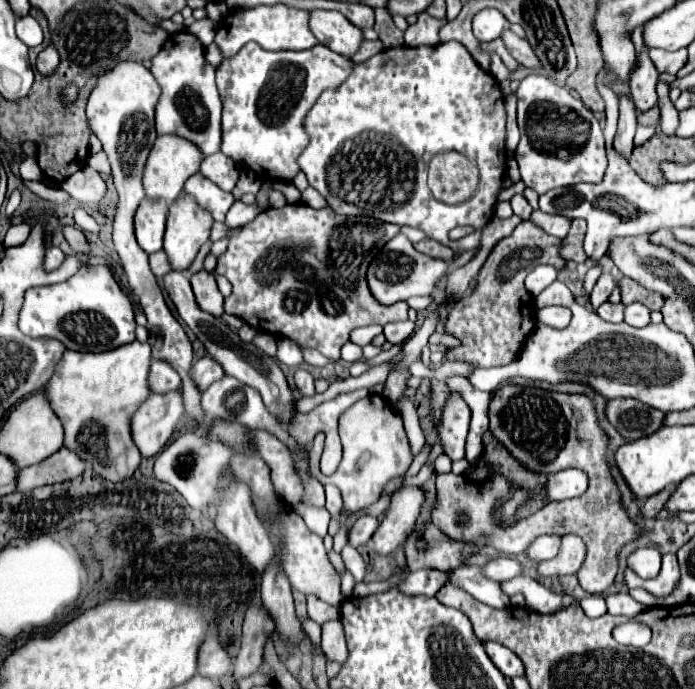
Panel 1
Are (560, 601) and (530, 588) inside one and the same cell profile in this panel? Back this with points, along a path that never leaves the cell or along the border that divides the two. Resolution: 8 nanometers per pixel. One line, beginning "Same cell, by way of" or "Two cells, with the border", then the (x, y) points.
Same cell, by way of (545, 595)

